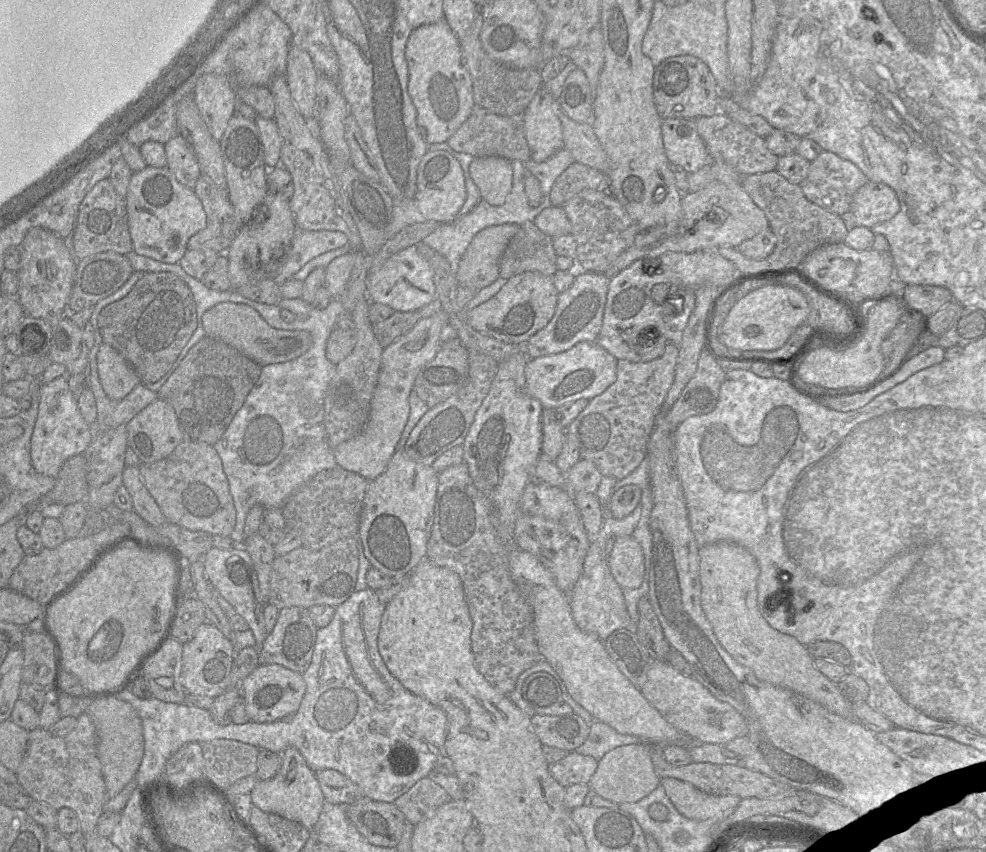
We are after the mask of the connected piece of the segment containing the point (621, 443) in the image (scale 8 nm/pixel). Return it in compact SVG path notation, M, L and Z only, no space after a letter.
M669 344L664 353L647 362L618 359L617 378L603 393L589 400L582 412L565 428L576 439L581 459L592 461L602 476L618 480L632 473L647 457L648 440L656 417L673 384L679 346Z

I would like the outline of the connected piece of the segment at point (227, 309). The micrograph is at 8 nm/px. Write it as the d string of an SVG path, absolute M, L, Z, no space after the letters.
M219 303L203 314L202 324L206 336L234 347L260 366L293 360L304 354L312 344L308 331L274 328L255 309L245 304Z

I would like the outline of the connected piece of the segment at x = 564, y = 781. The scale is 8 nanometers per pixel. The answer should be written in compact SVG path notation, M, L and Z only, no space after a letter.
M575 751L558 762L548 766L551 776L564 788L573 784L588 785L595 772L598 760L588 755L582 755Z

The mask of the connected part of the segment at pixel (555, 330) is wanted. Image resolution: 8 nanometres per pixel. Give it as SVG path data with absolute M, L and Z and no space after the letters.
M576 270L571 287L559 294L556 311L550 322L533 334L523 346L532 359L561 353L579 342L596 342L601 331L610 277L603 273Z

